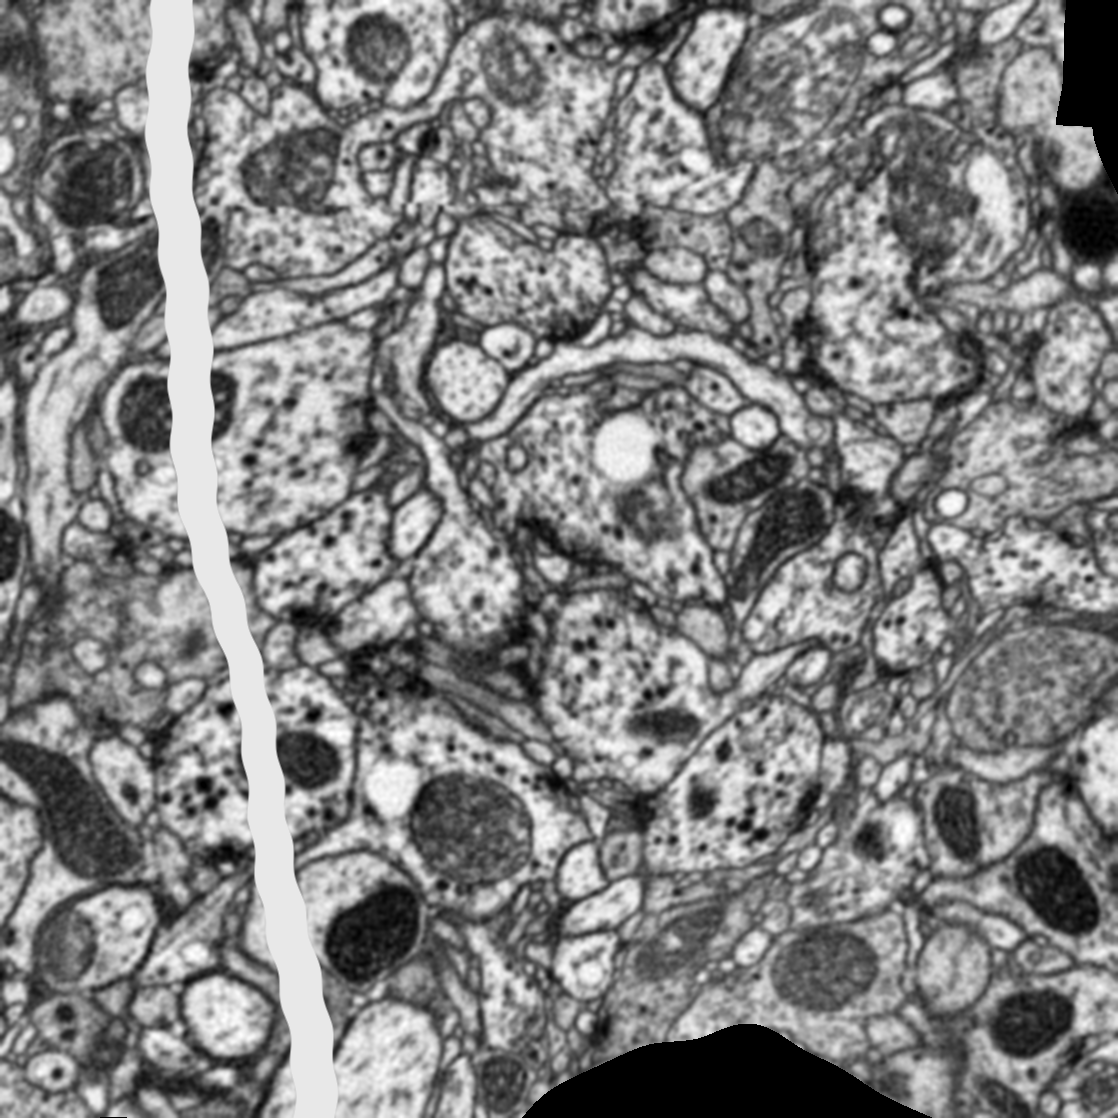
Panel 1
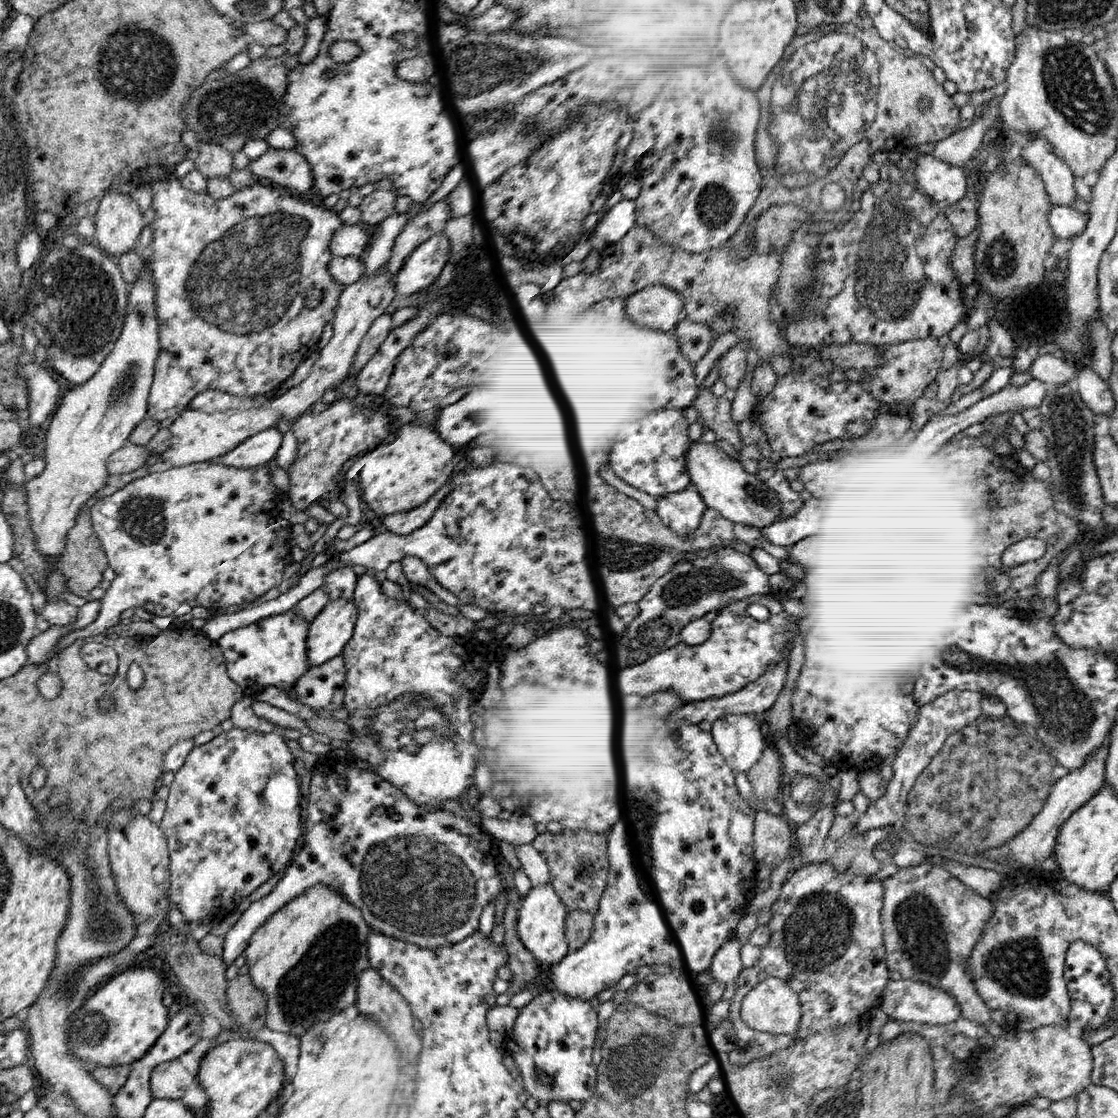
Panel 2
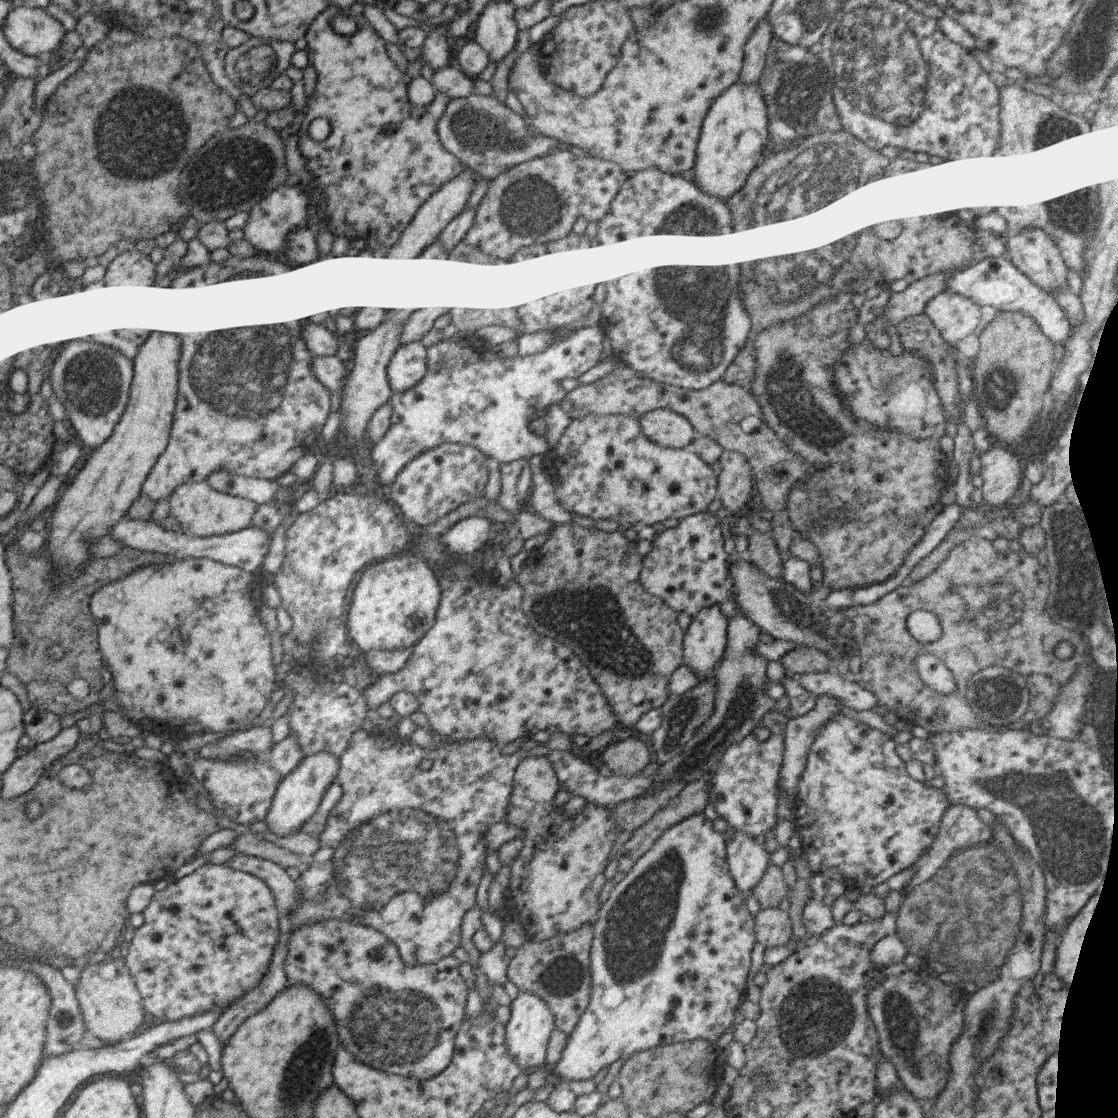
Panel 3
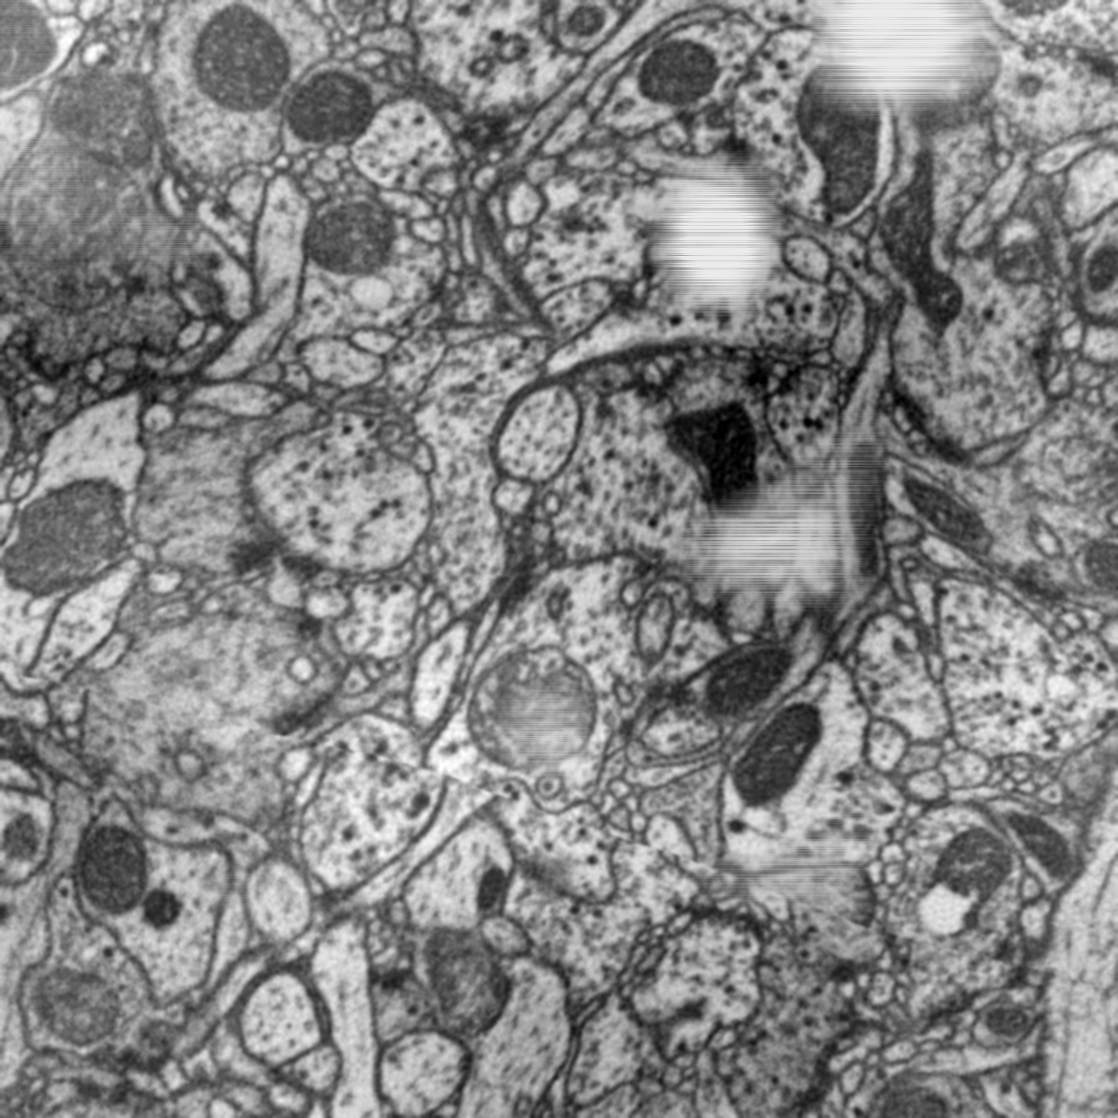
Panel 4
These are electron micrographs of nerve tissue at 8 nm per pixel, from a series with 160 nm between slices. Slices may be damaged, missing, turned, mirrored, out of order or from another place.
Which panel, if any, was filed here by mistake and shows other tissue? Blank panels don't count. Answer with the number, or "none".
none

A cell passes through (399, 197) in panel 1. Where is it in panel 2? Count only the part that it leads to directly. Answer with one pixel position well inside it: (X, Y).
(430, 222)

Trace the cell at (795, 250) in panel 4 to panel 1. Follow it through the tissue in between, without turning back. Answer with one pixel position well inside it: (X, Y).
(681, 266)

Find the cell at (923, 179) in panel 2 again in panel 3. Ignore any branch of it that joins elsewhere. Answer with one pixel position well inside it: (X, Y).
(957, 315)

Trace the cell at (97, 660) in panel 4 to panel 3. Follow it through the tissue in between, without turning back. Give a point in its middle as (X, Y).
(22, 778)

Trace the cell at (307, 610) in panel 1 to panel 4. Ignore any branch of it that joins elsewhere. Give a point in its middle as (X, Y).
(326, 605)

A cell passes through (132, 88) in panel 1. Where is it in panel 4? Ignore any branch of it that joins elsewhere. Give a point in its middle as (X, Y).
(245, 197)

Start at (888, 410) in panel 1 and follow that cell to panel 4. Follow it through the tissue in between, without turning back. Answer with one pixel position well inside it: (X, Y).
(965, 357)

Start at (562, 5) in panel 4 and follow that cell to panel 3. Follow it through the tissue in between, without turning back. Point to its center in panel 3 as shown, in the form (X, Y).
(489, 138)

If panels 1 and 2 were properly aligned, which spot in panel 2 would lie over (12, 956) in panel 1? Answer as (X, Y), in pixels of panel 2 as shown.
(26, 1041)

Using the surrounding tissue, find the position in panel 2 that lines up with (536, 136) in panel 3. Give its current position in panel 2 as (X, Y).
(548, 55)

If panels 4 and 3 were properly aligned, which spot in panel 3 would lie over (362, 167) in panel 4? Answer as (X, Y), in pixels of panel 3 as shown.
(252, 242)

